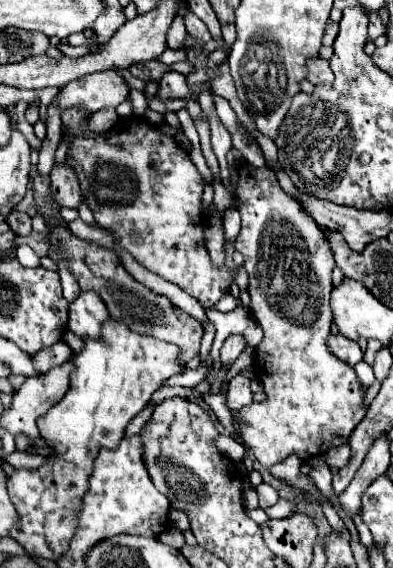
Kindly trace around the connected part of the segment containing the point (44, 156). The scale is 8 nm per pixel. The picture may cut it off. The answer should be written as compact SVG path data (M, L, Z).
M55 99L48 107L47 135L42 141L42 147L39 152L37 169L41 175L48 176L54 166L55 152L62 139L62 121L59 112L55 106Z

